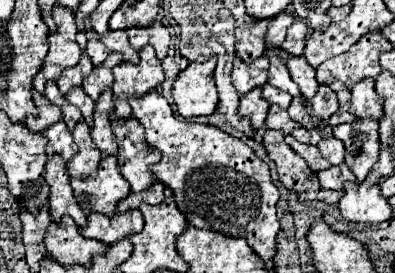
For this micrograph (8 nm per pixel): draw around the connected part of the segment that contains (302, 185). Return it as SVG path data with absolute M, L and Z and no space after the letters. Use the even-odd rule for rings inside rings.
M266 130L264 132L264 146L268 156L278 166L278 178L280 182L296 192L300 202L312 202L322 200L326 204L338 204L340 190L324 190L318 184L318 176L308 168L304 158L300 158L286 142L284 134L280 130Z

